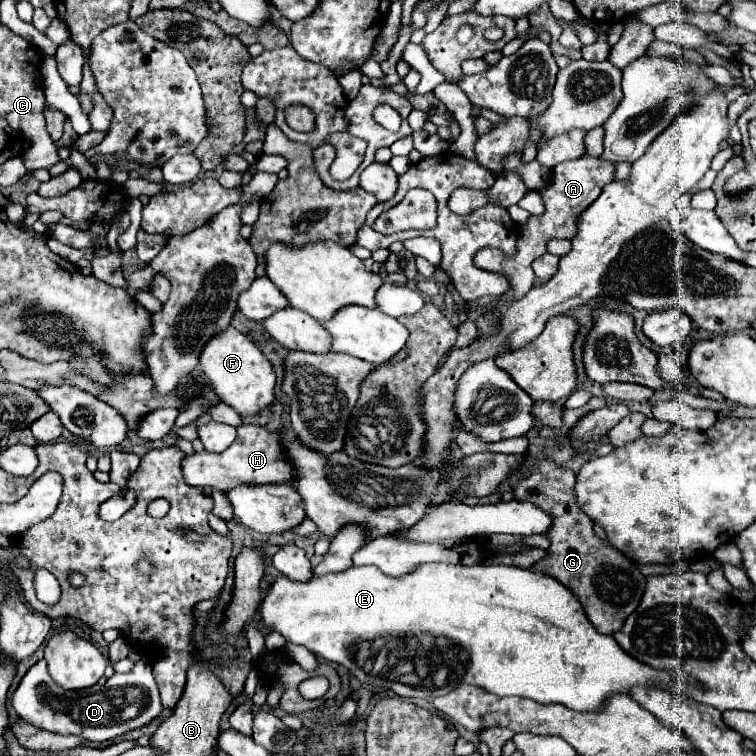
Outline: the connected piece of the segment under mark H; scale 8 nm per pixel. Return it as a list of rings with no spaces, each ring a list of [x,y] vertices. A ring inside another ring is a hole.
[[[255,424],[239,426],[233,446],[229,446],[225,452],[189,454],[183,458],[181,468],[187,484],[197,488],[211,486],[221,492],[237,484],[283,484],[283,482],[289,482],[289,478],[293,476],[293,470],[289,470],[289,462],[281,458],[281,446],[277,446],[277,434]]]

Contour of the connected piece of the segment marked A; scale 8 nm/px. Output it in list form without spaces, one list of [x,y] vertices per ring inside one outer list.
[[[583,154],[577,160],[557,164],[553,168],[551,182],[543,190],[539,190],[543,204],[545,204],[545,212],[539,216],[529,216],[527,224],[521,226],[521,236],[517,242],[517,256],[507,258],[497,248],[483,248],[481,252],[475,254],[475,266],[483,268],[483,270],[505,272],[511,276],[513,290],[529,290],[529,286],[533,286],[533,280],[535,280],[535,274],[531,270],[531,262],[537,256],[547,252],[547,248],[545,248],[547,240],[549,238],[573,238],[577,216],[599,198],[603,186],[609,184],[613,180],[613,176],[615,176],[615,164],[603,160],[601,156],[595,158],[595,156]]]

